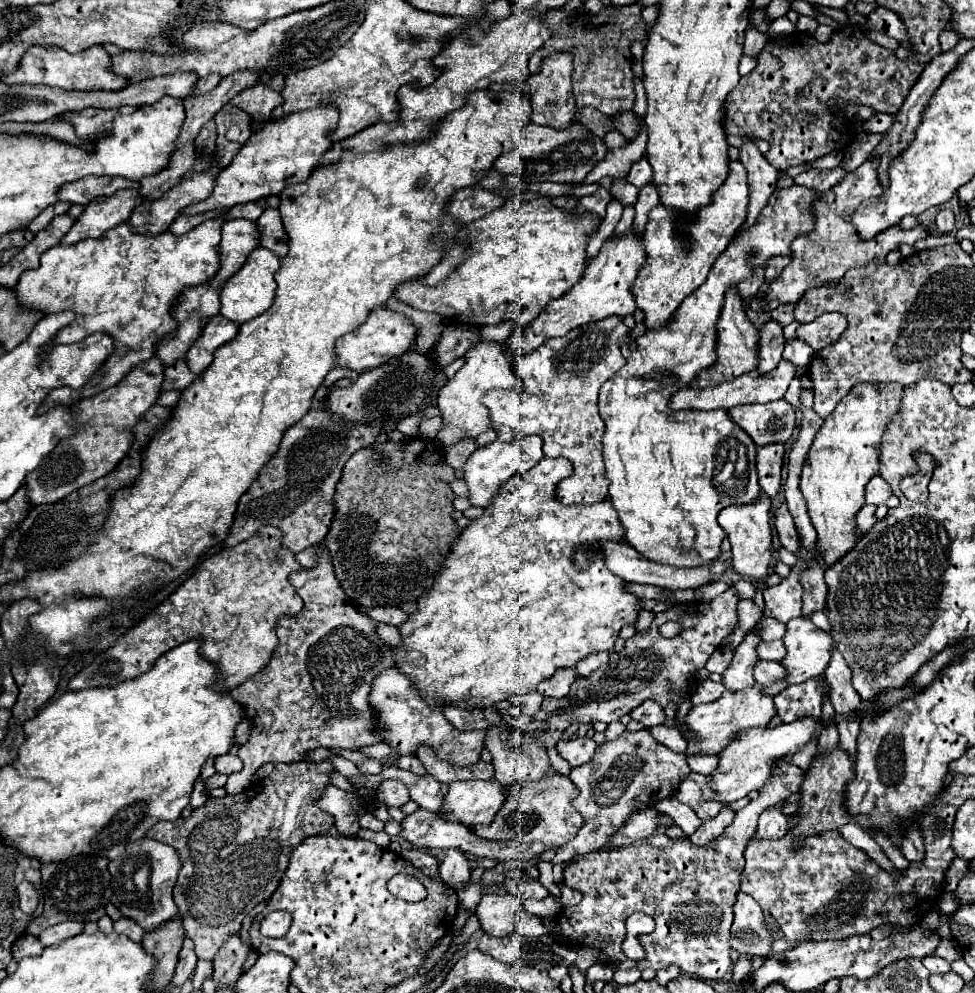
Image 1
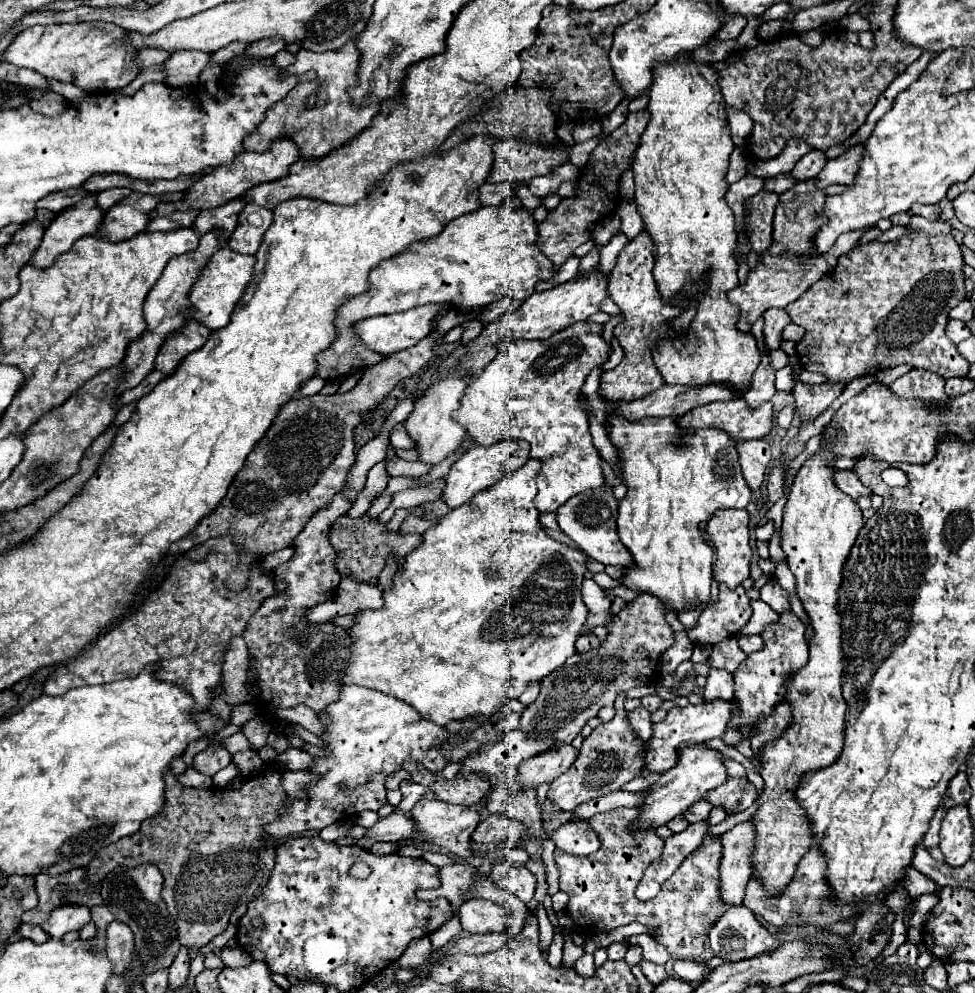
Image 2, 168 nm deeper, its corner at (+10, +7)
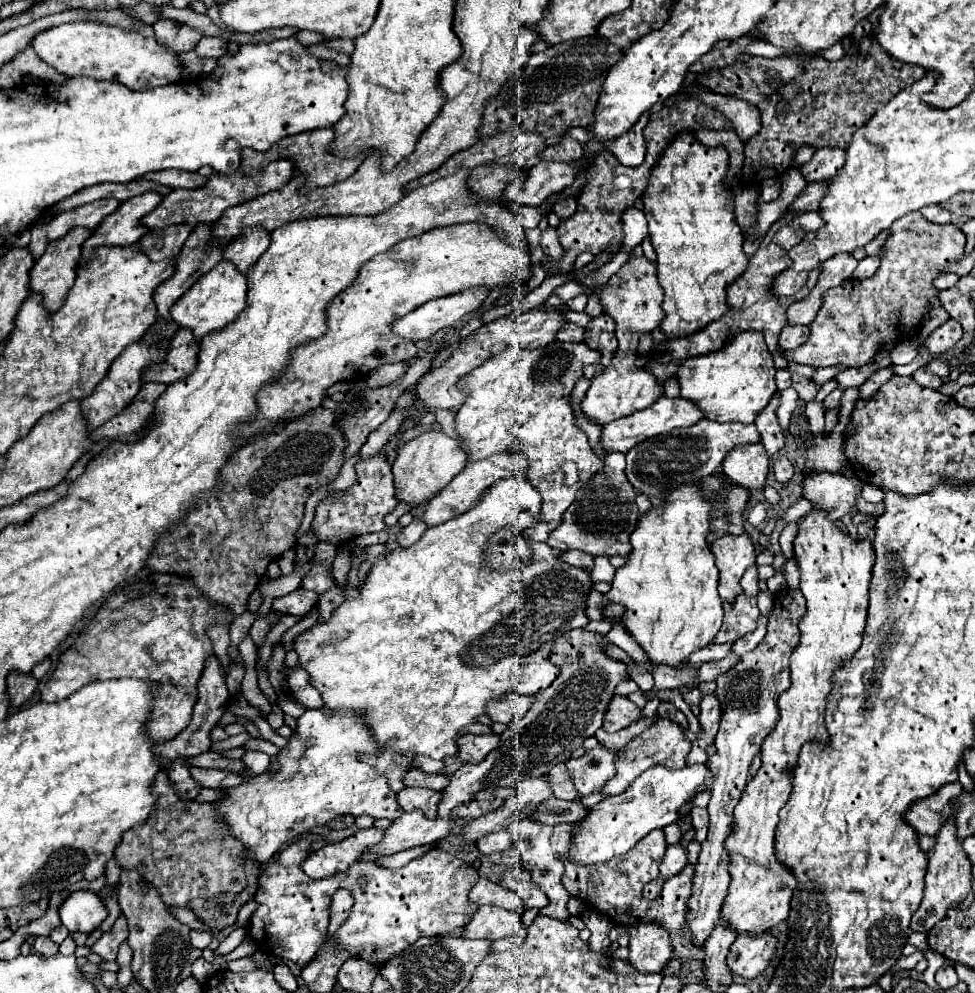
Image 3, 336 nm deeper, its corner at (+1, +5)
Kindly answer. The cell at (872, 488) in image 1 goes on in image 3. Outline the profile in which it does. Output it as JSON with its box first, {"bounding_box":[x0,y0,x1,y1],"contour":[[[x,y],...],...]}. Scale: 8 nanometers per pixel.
{"bounding_box":[803,470,863,520],"contour":[[[811,470],[803,480],[803,498],[809,500],[815,510],[827,514],[827,518],[839,520],[843,514],[851,512],[861,488],[863,482],[859,478]]]}

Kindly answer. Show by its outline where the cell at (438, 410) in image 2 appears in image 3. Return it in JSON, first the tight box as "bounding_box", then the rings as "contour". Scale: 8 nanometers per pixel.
{"bounding_box":[391,432,467,510],"contour":[[[423,432],[419,438],[405,442],[399,448],[395,462],[391,464],[397,502],[407,502],[413,510],[415,506],[423,504],[423,500],[431,500],[465,468],[465,462],[467,454],[459,450],[459,442],[443,432]]]}

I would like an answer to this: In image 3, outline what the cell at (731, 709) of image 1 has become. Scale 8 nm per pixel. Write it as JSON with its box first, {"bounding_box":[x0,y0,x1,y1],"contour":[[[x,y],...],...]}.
{"bounding_box":[603,718,691,796],"contour":[[[657,718],[655,724],[651,724],[647,730],[643,730],[639,736],[635,736],[623,750],[619,750],[619,760],[615,760],[615,778],[611,778],[611,782],[607,782],[607,786],[603,786],[605,796],[613,796],[619,792],[625,792],[627,786],[645,770],[649,770],[651,766],[667,766],[669,770],[673,768],[683,768],[685,766],[685,758],[691,750],[691,742],[685,740],[683,736],[683,728],[679,728],[675,722],[671,722],[669,718]]]}

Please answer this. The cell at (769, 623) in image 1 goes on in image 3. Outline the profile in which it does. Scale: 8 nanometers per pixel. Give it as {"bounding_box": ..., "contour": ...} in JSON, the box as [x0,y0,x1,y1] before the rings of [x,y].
{"bounding_box":[757,590,773,616],"contour":[[[763,590],[757,594],[757,604],[759,604],[759,610],[763,616],[767,616],[767,612],[771,612],[773,608],[773,594],[769,590]]]}

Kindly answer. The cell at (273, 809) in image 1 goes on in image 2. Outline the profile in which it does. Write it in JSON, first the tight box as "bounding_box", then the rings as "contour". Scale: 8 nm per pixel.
{"bounding_box":[88,770,286,948],"contour":[[[262,770],[260,774],[252,776],[244,782],[238,790],[224,790],[224,788],[186,788],[182,786],[172,772],[166,772],[166,804],[164,810],[154,816],[146,818],[138,832],[102,848],[98,856],[88,864],[88,878],[94,884],[116,866],[136,866],[142,862],[154,862],[162,876],[164,888],[162,898],[168,906],[168,912],[178,928],[178,940],[186,948],[204,948],[210,940],[222,934],[228,928],[230,914],[240,906],[248,904],[262,892],[268,884],[270,872],[276,860],[276,838],[264,830],[266,824],[278,820],[280,810],[286,806],[286,792],[282,788],[282,772],[280,770]]]}

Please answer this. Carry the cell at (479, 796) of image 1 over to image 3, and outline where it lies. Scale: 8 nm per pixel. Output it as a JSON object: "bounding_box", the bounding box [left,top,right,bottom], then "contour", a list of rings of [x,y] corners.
{"bounding_box":[365,810,455,854],"contour":[[[415,810],[415,812],[405,812],[401,818],[397,818],[383,834],[383,842],[379,842],[379,846],[371,846],[371,850],[365,850],[365,852],[373,852],[373,854],[395,854],[399,850],[407,850],[407,848],[415,848],[415,846],[425,846],[425,844],[433,844],[433,842],[439,842],[439,840],[445,840],[451,830],[455,826],[455,820],[441,820],[441,818],[435,818],[435,820],[427,820],[423,816],[423,812]]]}

